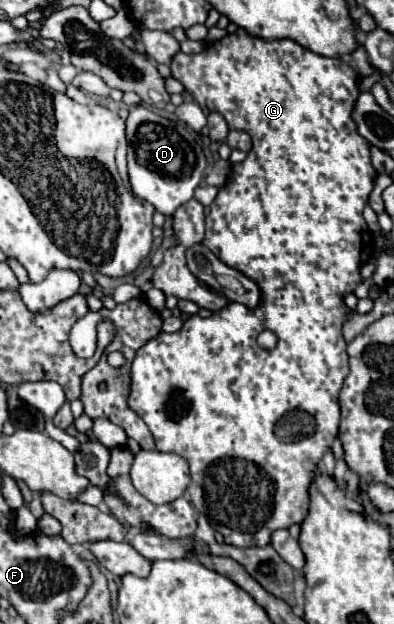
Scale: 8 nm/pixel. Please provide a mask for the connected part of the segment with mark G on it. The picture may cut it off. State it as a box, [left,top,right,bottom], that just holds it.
[128,29,376,547]

